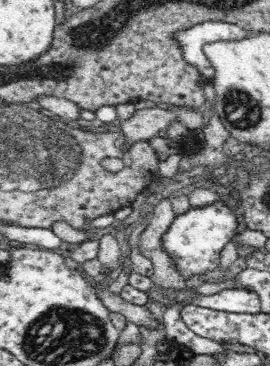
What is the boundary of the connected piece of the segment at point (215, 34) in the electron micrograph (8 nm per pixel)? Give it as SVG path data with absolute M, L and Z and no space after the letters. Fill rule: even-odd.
M207 21L200 22L196 26L190 26L190 28L184 28L184 30L172 32L172 41L176 46L179 46L186 64L193 66L208 79L213 70L211 70L207 58L204 56L202 46L210 44L210 42L220 42L220 40L240 40L248 34L250 32L246 32L232 23Z

